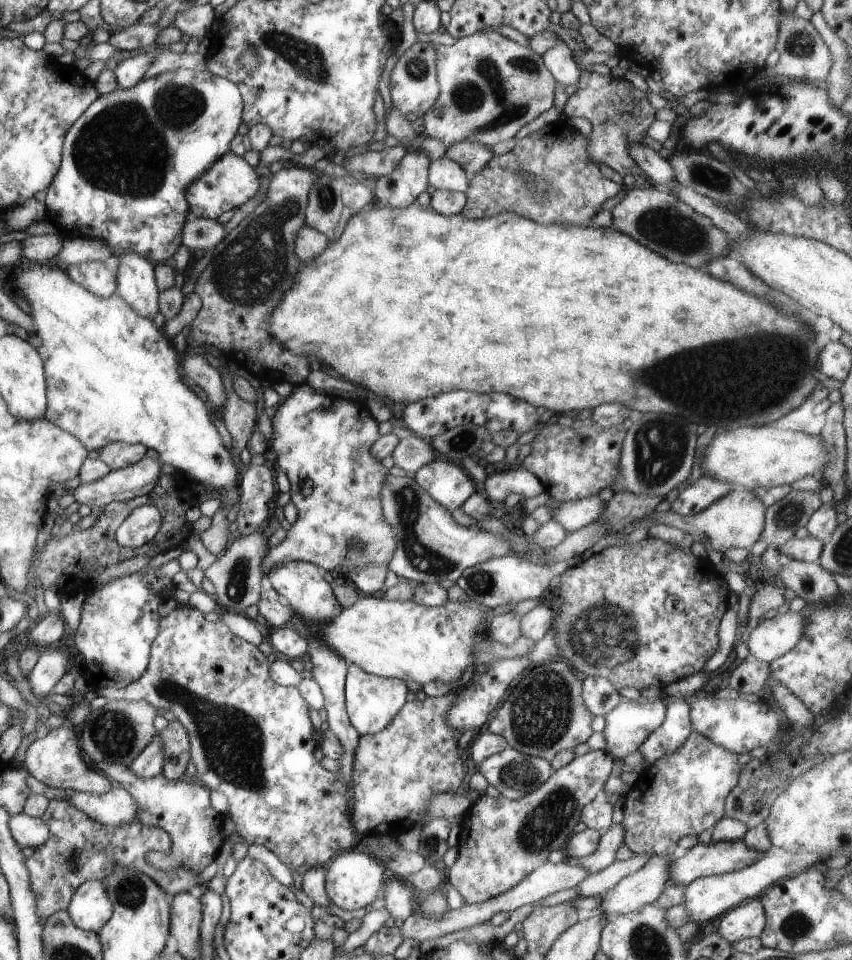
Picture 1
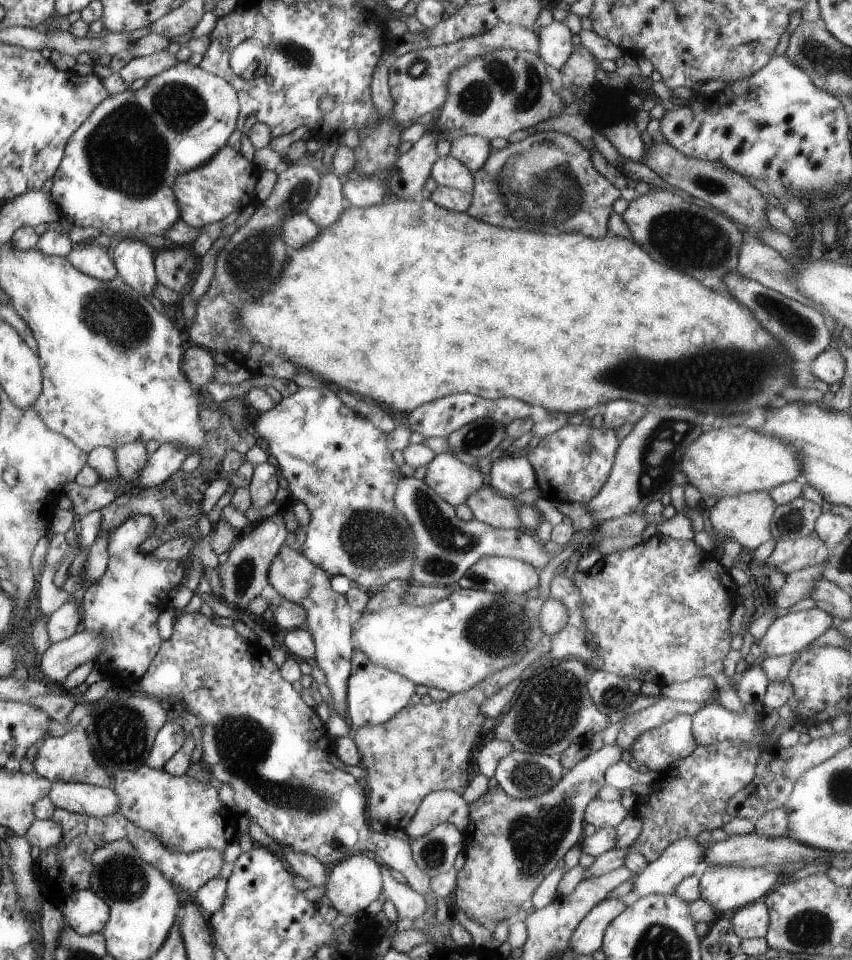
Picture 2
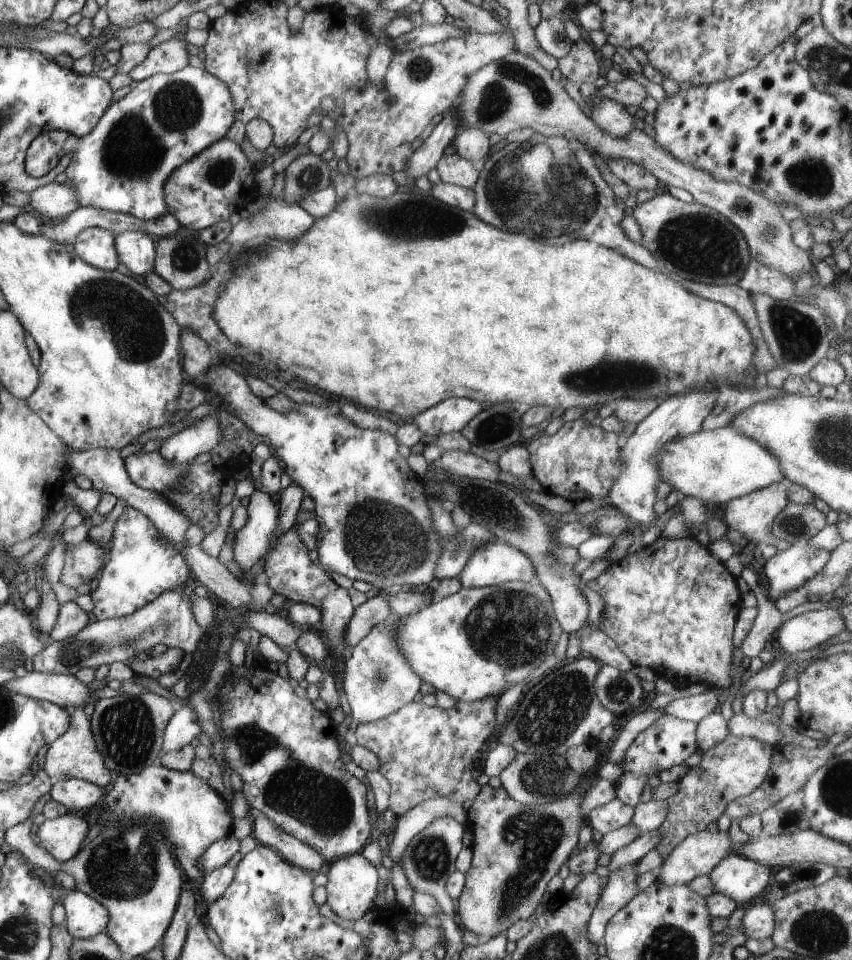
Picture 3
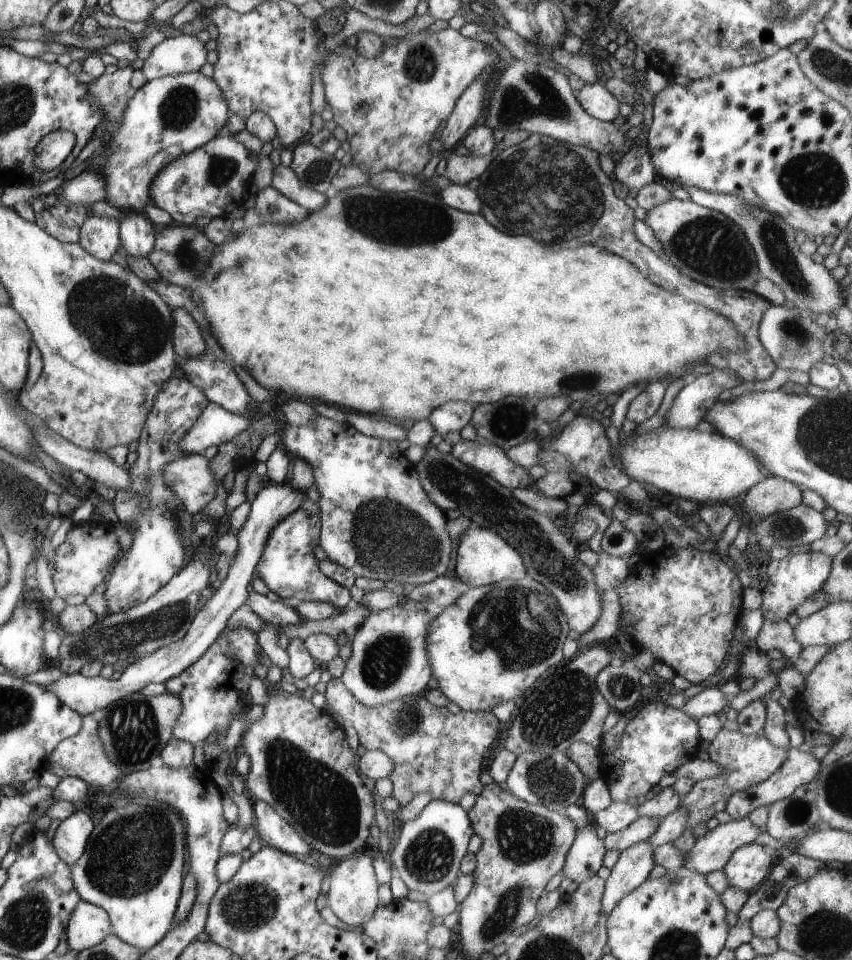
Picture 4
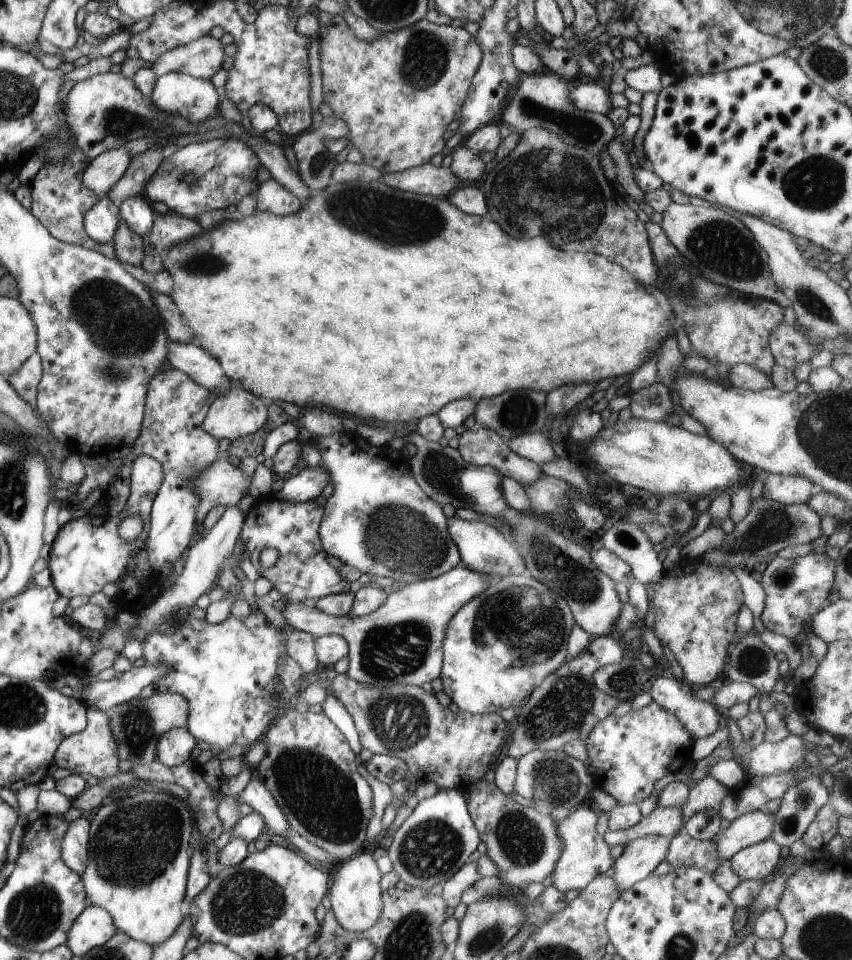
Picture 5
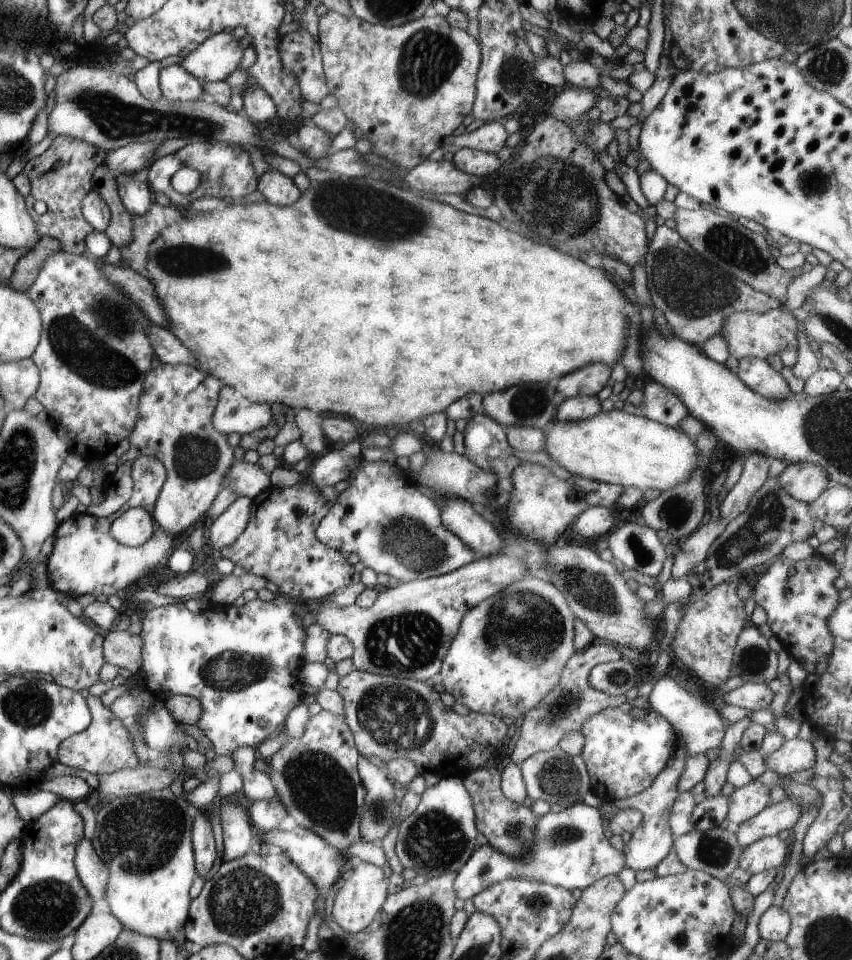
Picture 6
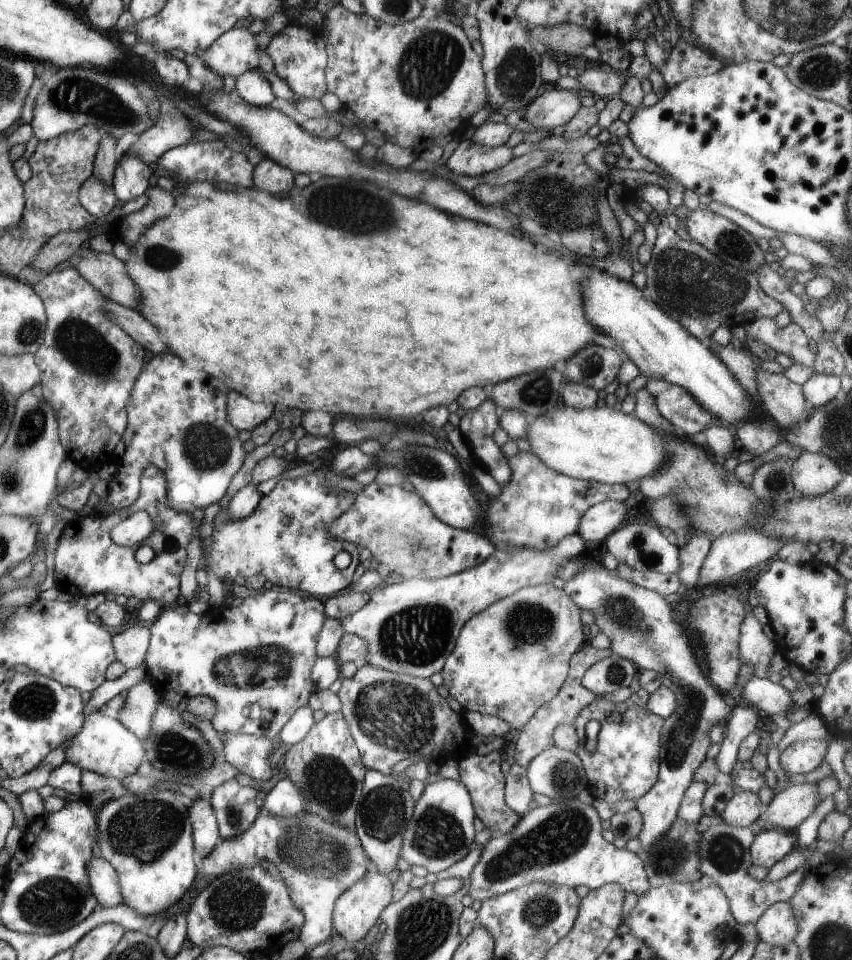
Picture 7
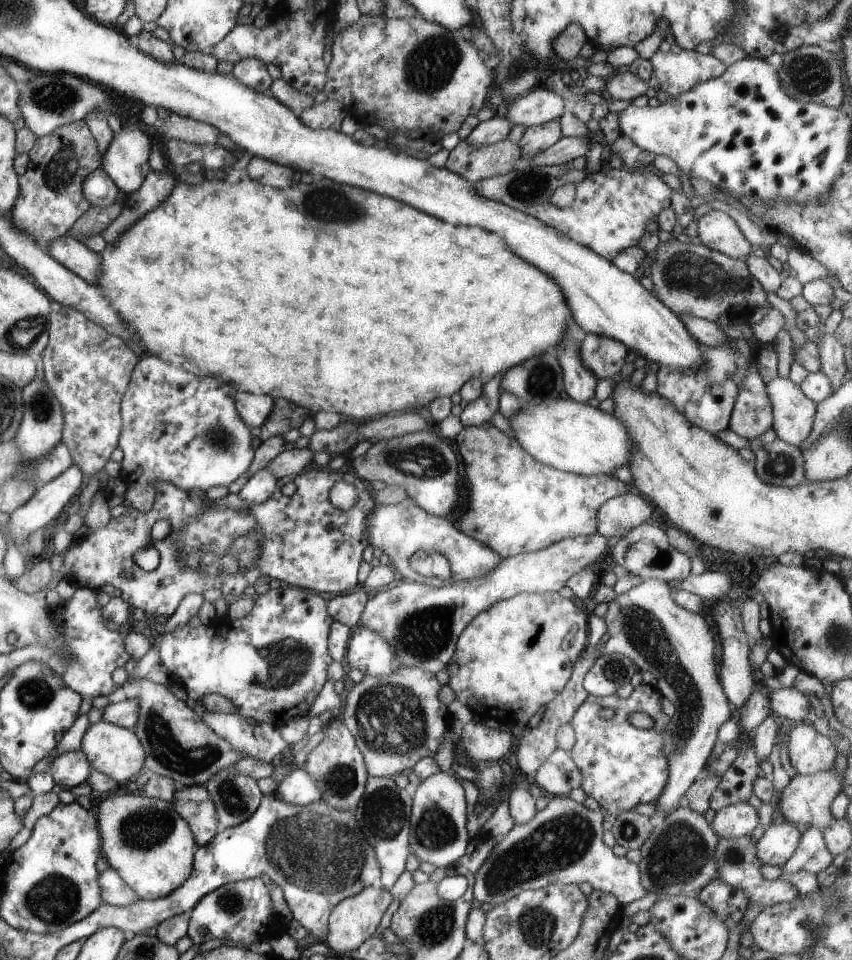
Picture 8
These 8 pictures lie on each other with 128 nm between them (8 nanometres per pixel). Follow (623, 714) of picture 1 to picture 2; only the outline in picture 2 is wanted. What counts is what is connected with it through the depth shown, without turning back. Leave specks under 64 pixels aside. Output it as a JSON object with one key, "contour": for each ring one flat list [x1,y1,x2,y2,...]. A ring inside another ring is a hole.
{"contour":[[660,696,660,700,656,700,652,706,623,715,618,721,622,721,622,724,616,738,616,744,618,744,618,748,622,748,622,752,630,751,634,740,642,732,660,727,674,718,676,714,690,714,692,717,702,706,705,706,702,702,682,702]]}

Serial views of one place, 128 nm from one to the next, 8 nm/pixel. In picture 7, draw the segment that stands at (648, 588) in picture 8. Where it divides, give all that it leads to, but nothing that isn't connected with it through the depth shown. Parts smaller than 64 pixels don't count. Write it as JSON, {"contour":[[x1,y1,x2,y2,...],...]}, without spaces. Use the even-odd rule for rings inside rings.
{"contour":[[589,554,575,562,582,569,565,582,564,592,580,610,588,610,594,615,595,632,602,632,612,640,612,653,616,652,616,656,622,656,640,668,655,670,663,675,665,684,678,700,676,712,668,716,662,726,659,778,644,796,634,800,643,818,636,838,640,842,640,852,646,852,646,856,652,844,677,820,684,792,693,784,694,770,702,764,710,748,708,732,714,724,730,717,730,708,722,699,721,692,714,690,702,674,689,634,676,620,675,608,661,594,636,585,626,576,619,578,610,575,611,563,601,564]]}

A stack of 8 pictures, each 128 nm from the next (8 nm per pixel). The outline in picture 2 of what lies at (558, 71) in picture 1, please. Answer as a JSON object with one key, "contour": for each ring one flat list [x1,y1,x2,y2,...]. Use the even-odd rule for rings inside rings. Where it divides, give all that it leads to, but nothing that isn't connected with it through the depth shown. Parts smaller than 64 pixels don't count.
{"contour":[[554,21,541,28,538,36,540,36,539,56,548,67,561,71,574,51,573,33,564,23]]}

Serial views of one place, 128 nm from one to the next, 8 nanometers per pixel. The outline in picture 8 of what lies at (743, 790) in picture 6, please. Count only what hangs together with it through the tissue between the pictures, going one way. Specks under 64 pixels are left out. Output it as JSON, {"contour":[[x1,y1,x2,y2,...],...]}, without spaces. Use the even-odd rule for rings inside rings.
{"contour":[[737,802,715,812,712,830,718,837,745,837,758,823,758,811,748,802]]}

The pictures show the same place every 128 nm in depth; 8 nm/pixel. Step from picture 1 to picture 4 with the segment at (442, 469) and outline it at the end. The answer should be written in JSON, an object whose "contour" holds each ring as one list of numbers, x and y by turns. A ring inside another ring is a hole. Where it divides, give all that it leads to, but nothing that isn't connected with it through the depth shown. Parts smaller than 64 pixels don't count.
{"contour":[[461,439,453,446,450,454,462,464,476,468,477,472,490,476,504,487,510,489,534,487,529,470,516,466,504,452,500,446,488,442]]}

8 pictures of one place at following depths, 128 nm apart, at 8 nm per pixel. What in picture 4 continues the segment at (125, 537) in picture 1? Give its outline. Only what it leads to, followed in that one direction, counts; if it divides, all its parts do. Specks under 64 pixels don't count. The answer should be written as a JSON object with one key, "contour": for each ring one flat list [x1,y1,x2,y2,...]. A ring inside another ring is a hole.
{"contour":[[180,373,166,380,156,394,154,406,138,440,138,460,128,467,130,488,128,492,117,492,113,501,116,516,122,523,134,527,135,532,132,534,130,549,120,553,105,580,104,597,108,615,126,612,148,601,184,567,184,540,172,516,172,512,183,505,176,498,176,494,164,484,162,470,172,460,187,456,186,452,180,450,180,440,192,429,208,402,206,394]]}

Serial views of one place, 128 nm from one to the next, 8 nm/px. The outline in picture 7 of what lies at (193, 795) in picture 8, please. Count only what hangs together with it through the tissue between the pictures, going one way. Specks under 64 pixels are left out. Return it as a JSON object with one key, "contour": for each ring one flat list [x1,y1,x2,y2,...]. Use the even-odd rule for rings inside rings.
{"contour":[[201,798,192,802,189,816,193,829,195,864,197,872,200,872,202,860,214,850,220,837,219,824,210,802]]}

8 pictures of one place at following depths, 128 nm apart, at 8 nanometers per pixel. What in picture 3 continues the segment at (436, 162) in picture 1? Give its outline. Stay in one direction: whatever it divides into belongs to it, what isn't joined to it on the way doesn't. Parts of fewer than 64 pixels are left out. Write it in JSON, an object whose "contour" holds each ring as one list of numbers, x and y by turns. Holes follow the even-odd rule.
{"contour":[[458,155,443,156,436,164,440,174,441,183,457,185,466,189,473,189,478,182,479,166,472,164,470,160,464,160]]}

